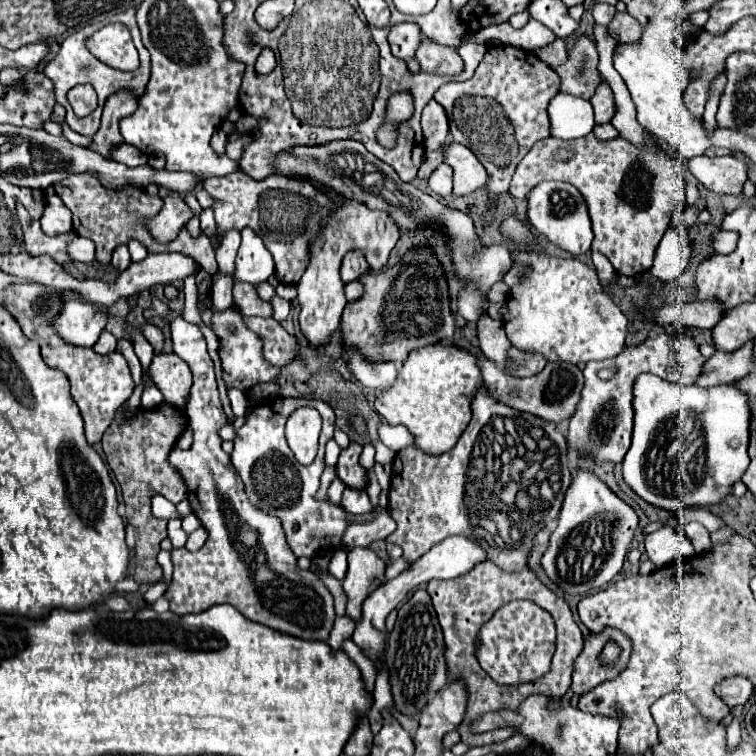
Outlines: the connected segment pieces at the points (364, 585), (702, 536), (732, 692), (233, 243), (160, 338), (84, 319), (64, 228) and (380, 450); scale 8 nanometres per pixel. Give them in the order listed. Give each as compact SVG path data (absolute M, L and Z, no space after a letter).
M356 546L350 550L348 572L342 580L344 592L348 596L346 614L350 618L358 620L362 614L364 598L380 584L384 584L384 568L386 564L370 548Z
M684 522L684 524L682 524L682 532L684 532L684 534L690 538L690 542L694 544L696 554L702 554L702 552L710 550L710 546L712 546L712 542L710 542L710 532L708 532L702 524L698 524L698 522Z
M734 676L734 678L726 678L720 684L716 684L714 694L722 702L726 702L726 706L734 708L734 706L744 706L752 698L754 686L746 678Z
M230 230L226 232L222 246L216 250L216 262L218 262L218 274L226 274L234 280L234 266L236 266L236 254L240 244L240 232Z
M144 322L142 324L142 334L152 344L154 354L162 354L162 346L164 346L164 334L162 334L162 330L158 326L150 324L150 322Z
M84 300L64 302L60 314L52 320L58 336L74 346L94 346L106 326L106 312Z
M58 196L48 198L44 214L40 218L40 224L42 224L42 232L46 236L58 236L58 234L72 230L70 210L62 204L62 200Z
M376 442L374 444L376 446L376 462L380 462L382 466L386 466L386 464L392 464L392 460L394 460L394 456L396 456L396 452L390 452L390 448L386 448L382 442Z

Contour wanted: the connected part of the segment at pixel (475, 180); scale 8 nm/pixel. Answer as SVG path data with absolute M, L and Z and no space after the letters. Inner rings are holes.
M450 142L446 150L446 164L454 168L454 194L466 196L488 184L488 172L480 160L462 144Z

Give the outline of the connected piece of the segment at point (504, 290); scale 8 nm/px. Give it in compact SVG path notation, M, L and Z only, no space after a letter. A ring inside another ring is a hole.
M496 282L496 284L492 286L490 294L488 294L488 300L490 300L490 302L502 302L502 300L506 300L508 292L510 292L510 288L508 288L504 282Z

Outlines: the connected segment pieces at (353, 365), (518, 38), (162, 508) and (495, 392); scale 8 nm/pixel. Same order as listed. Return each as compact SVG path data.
M356 350L348 352L348 364L350 364L350 370L356 376L356 380L362 386L374 388L374 390L390 388L390 384L394 384L396 376L398 376L398 368L392 362L368 364Z
M530 20L522 30L514 30L510 24L496 24L490 28L484 28L474 35L465 36L462 45L473 42L476 44L488 44L492 40L500 40L506 46L516 46L522 50L534 50L538 46L550 44L554 40L554 32L550 32L550 28L546 28L544 24Z
M158 494L152 496L152 514L154 514L156 518L166 518L166 520L178 516L174 504L172 504L170 500L166 500L164 496L158 496Z
M454 340L458 346L462 348L468 348L470 352L474 352L478 358L480 358L480 368L482 368L482 374L484 374L484 384L486 384L486 390L488 394L498 400L500 404L506 404L506 406L512 406L516 410L522 410L522 412L530 412L530 414L536 414L548 422L560 422L564 418L570 418L576 410L576 404L580 400L580 392L582 392L582 384L584 384L584 376L582 376L582 370L576 366L576 364L570 364L570 362L548 362L546 368L540 372L540 374L534 374L530 378L514 378L514 376L508 376L506 372L502 372L502 368L494 366L494 362L486 360L478 350L470 348L466 340Z

